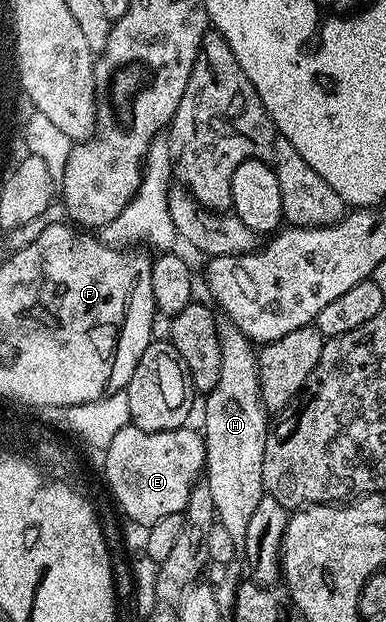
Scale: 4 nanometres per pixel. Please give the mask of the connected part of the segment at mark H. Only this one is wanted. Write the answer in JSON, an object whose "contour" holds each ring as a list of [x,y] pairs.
{"contour":[[[230,322],[216,323],[221,346],[221,374],[217,386],[206,393],[203,404],[203,441],[207,447],[205,482],[213,494],[217,523],[229,530],[237,542],[245,538],[245,526],[257,510],[257,502],[265,495],[263,463],[265,438],[269,431],[268,409],[263,406],[259,389],[259,361],[252,341]]]}

